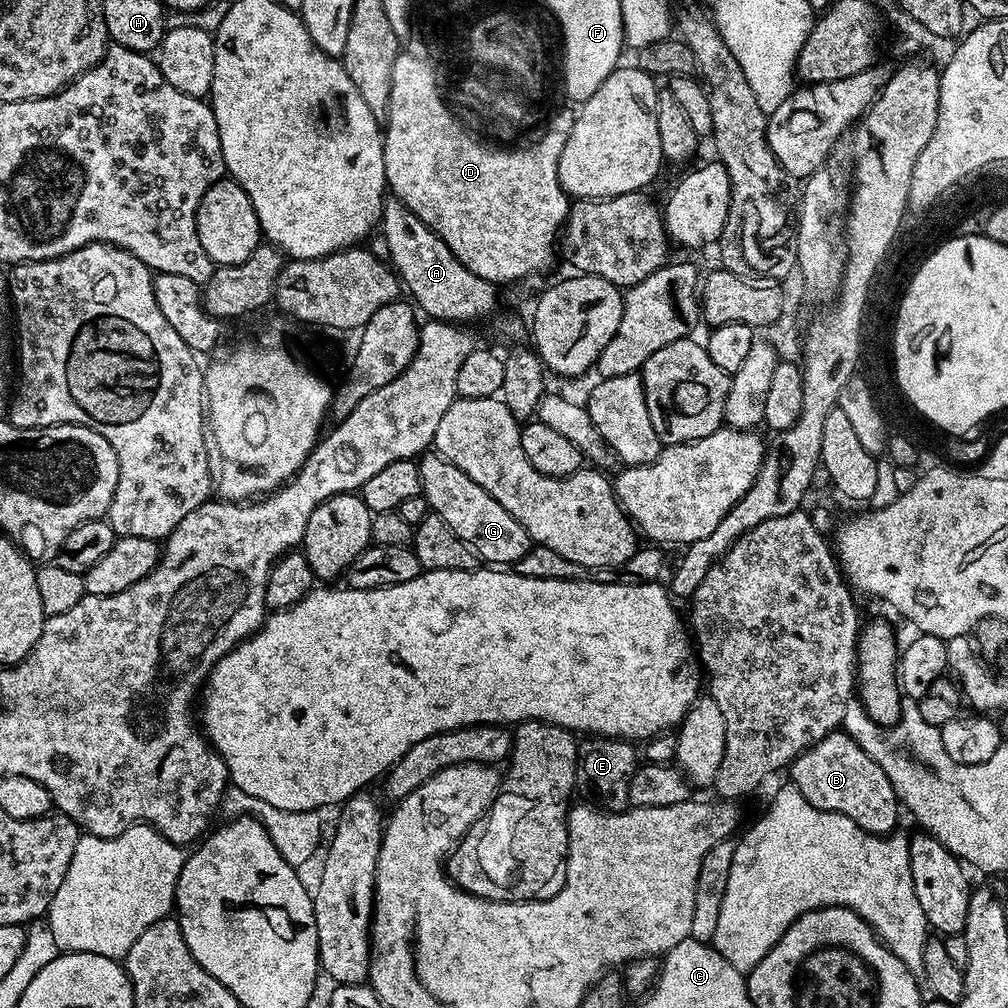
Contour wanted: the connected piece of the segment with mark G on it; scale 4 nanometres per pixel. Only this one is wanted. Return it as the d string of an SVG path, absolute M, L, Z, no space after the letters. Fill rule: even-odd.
M435 450L423 453L418 463L422 478L420 491L426 498L429 509L438 518L442 518L446 526L450 526L450 530L458 534L458 538L467 542L485 565L515 566L518 558L525 556L534 547L518 518L514 518L514 514L510 514L510 510L502 506L502 502L490 498L490 494L486 494L486 490L482 490L482 486L478 486L478 482L474 482L470 474L462 474L458 466L451 464Z

